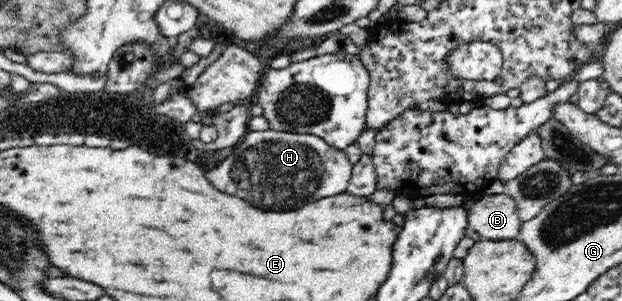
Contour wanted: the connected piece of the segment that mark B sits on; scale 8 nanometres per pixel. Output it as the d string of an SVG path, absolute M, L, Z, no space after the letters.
M506 194L487 195L468 211L468 227L482 240L514 241L523 224L516 201Z

